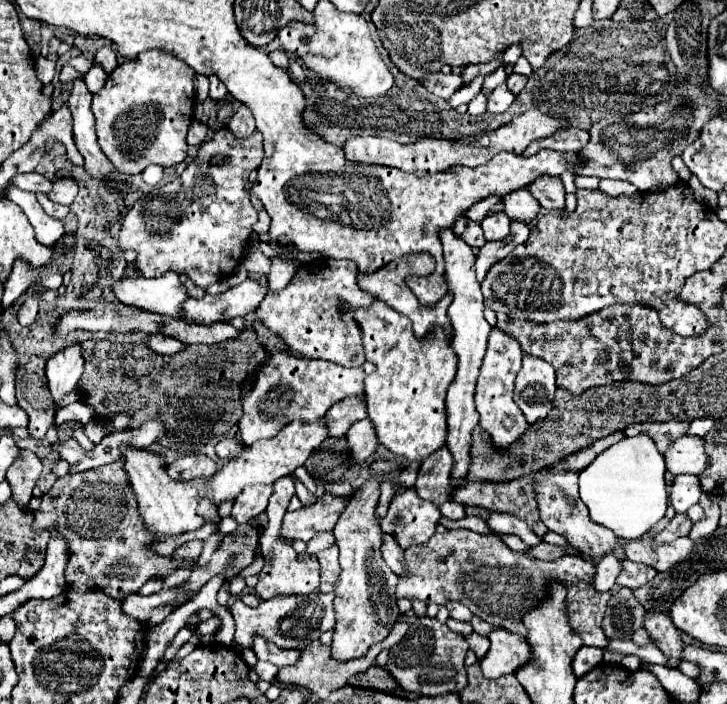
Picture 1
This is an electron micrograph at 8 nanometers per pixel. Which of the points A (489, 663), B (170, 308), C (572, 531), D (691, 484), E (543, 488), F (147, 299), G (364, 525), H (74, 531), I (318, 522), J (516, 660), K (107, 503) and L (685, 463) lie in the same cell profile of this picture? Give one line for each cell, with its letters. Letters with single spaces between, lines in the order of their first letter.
A J
B F
C E
D
G
H K
I
L

